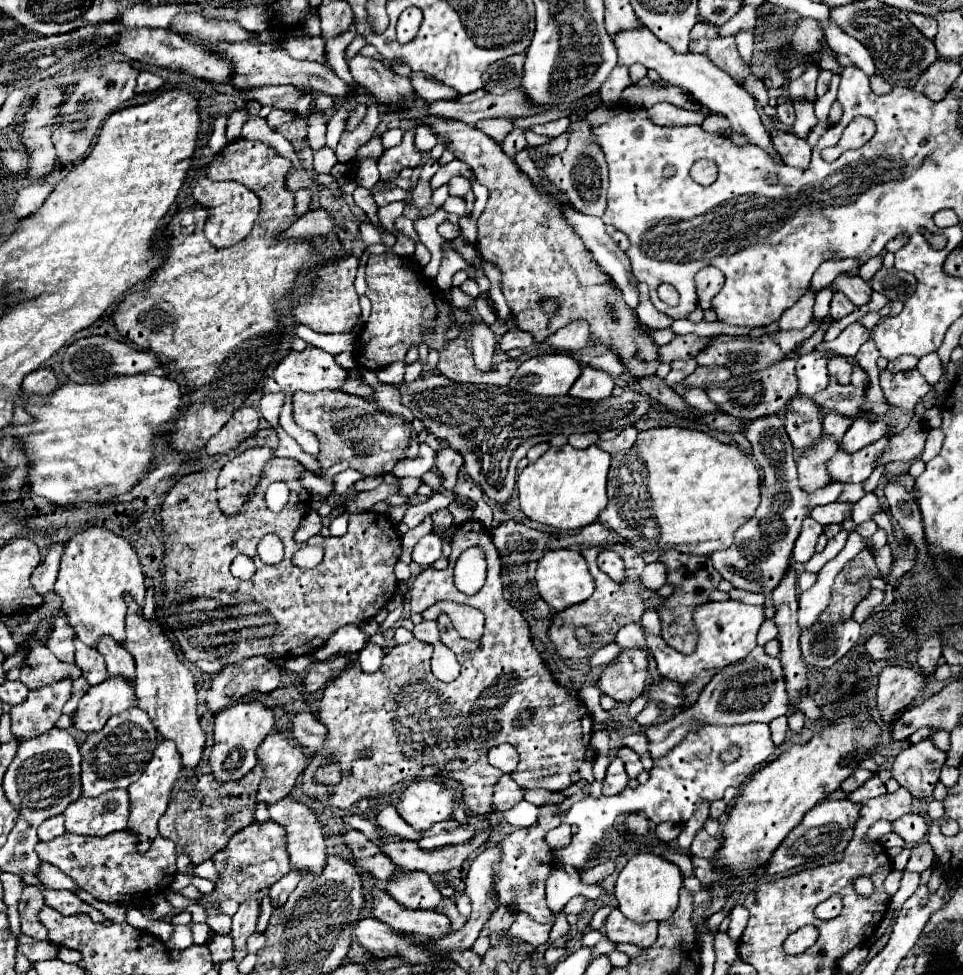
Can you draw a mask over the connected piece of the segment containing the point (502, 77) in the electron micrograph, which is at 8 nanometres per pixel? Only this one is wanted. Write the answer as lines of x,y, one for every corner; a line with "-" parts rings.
512,55
508,59
492,63
484,71
484,87
488,93
494,95
504,95
512,89
518,89
522,83
522,73
524,73
524,57
526,55

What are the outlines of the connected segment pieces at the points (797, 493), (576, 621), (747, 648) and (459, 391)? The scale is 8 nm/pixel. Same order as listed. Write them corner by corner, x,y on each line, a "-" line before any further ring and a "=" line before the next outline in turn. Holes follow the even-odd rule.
770,415
770,417
760,417
756,421
744,421
744,435
750,441
754,459
758,461
764,473
762,501
756,509
756,515
736,531
732,547
726,551
712,553
710,559
714,563
714,569
726,579
718,584
718,590
729,592
734,585
736,589
764,593
768,597
776,589
776,585
780,585
780,579
786,575
790,567
794,541
800,535
802,521
810,517
810,511
814,507
834,503
842,493
844,483
828,483
828,487
820,489
820,495
816,493
808,495
806,491
800,489
794,449
786,435
782,417
=
590,547
590,549
584,549
582,555
586,557
588,561
588,567
590,567
590,573
596,581
596,591
594,595
582,603
582,605
576,605
576,607
570,607
566,611
562,611
556,621
552,623
552,631
548,631
550,635
550,641
556,649
556,653
562,657
562,659
578,659
578,657
590,657
594,651
598,651
600,647
604,647
606,643
614,641
614,635
620,627
628,625
628,623
634,623
642,617
642,613
650,607
650,609
658,609
658,605
662,603
662,597
658,597
654,591
648,591
648,589
642,589
640,583
638,583
638,577
644,569
644,559
632,549
632,547
624,547
624,561
626,561
626,573
630,575
626,583
614,583
606,573
602,573
596,565
596,555
598,555
598,547
-
574,627
590,627
590,633
594,635
592,643
590,645
580,645
576,635
574,635
=
706,601
706,603
702,603
694,609
692,617
694,617
694,625
698,629
698,647
690,655
678,653
676,649
668,647
662,637
652,635
650,631
646,631
642,627
642,631
646,635
646,645
654,655
660,677
676,681
684,687
684,691
686,691
684,709
688,709
696,703
702,687
708,685
708,681
712,679
714,673
718,673
726,665
742,661
756,647
756,633
760,629
760,625
764,623
762,607
744,605
744,603
738,603
738,601
722,601
722,603
=
424,373
412,383
396,385
400,401
408,407
416,419
420,419
432,435
458,449
464,457
466,473
482,491
504,509
510,501
516,485
516,465
526,451
538,443
548,443
554,435
572,433
604,433
610,429
622,429
634,425
656,405
652,399
638,391
624,391
620,397
608,397
602,401
584,401
570,395
564,397
540,397
510,387
494,385
468,385
450,381
438,373

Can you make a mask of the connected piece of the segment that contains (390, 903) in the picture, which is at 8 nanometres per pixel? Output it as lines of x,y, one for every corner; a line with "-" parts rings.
372,889
372,917
390,925
400,933
418,933
430,937
444,937
450,933
450,921
446,915
436,911
412,911
400,907
396,899
392,899
384,889

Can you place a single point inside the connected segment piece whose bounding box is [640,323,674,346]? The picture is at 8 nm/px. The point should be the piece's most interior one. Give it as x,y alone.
661,337

